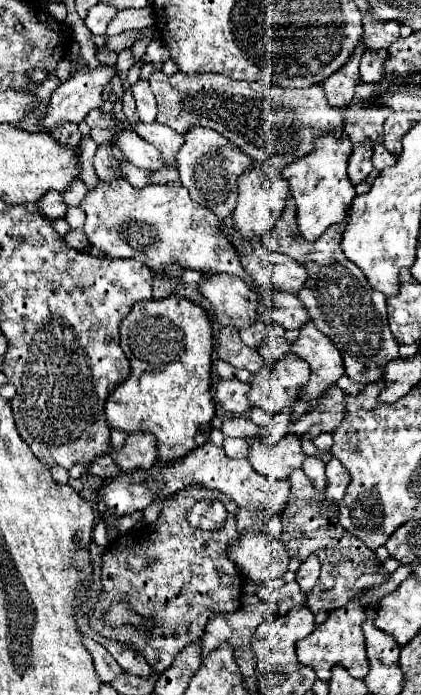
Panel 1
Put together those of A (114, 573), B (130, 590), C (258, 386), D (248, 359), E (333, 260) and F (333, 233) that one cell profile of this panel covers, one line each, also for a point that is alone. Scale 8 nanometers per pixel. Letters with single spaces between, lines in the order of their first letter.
A B
C
D
E F

